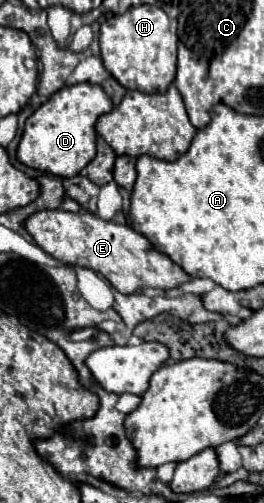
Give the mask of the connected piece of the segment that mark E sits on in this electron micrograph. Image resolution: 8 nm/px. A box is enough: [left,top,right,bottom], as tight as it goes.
[24,210,190,294]

